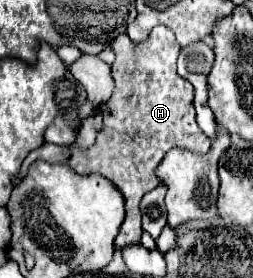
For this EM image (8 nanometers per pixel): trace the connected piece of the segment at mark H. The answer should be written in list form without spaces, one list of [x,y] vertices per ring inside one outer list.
[[[157,26],[151,30],[143,44],[133,44],[127,34],[117,36],[111,44],[117,54],[113,62],[115,94],[107,102],[103,114],[103,128],[97,134],[95,144],[89,150],[81,150],[71,144],[69,166],[79,174],[101,174],[111,180],[125,196],[125,222],[115,238],[115,250],[140,243],[143,232],[139,210],[141,198],[153,188],[161,186],[157,180],[157,164],[165,158],[165,152],[173,148],[187,148],[197,154],[205,154],[211,148],[211,140],[201,132],[195,120],[193,108],[193,86],[189,80],[177,76],[177,56],[179,44],[173,30]]]

